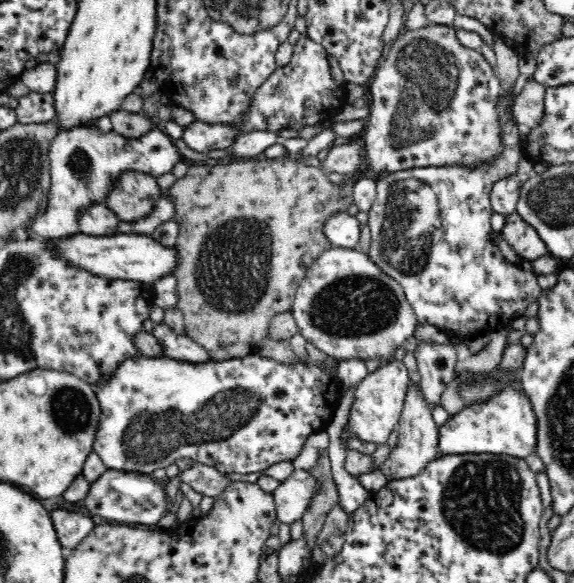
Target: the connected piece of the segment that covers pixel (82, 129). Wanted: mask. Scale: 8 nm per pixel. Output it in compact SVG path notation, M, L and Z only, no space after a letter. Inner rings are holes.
M73 126L63 128L49 147L51 188L48 191L48 209L35 218L28 233L36 232L42 239L72 236L77 232L77 215L81 209L93 202L103 203L107 189L115 183L123 171L141 171L159 177L171 173L173 165L180 162L182 155L175 143L162 129L153 129L139 139L129 140L114 131L102 133L98 127Z

